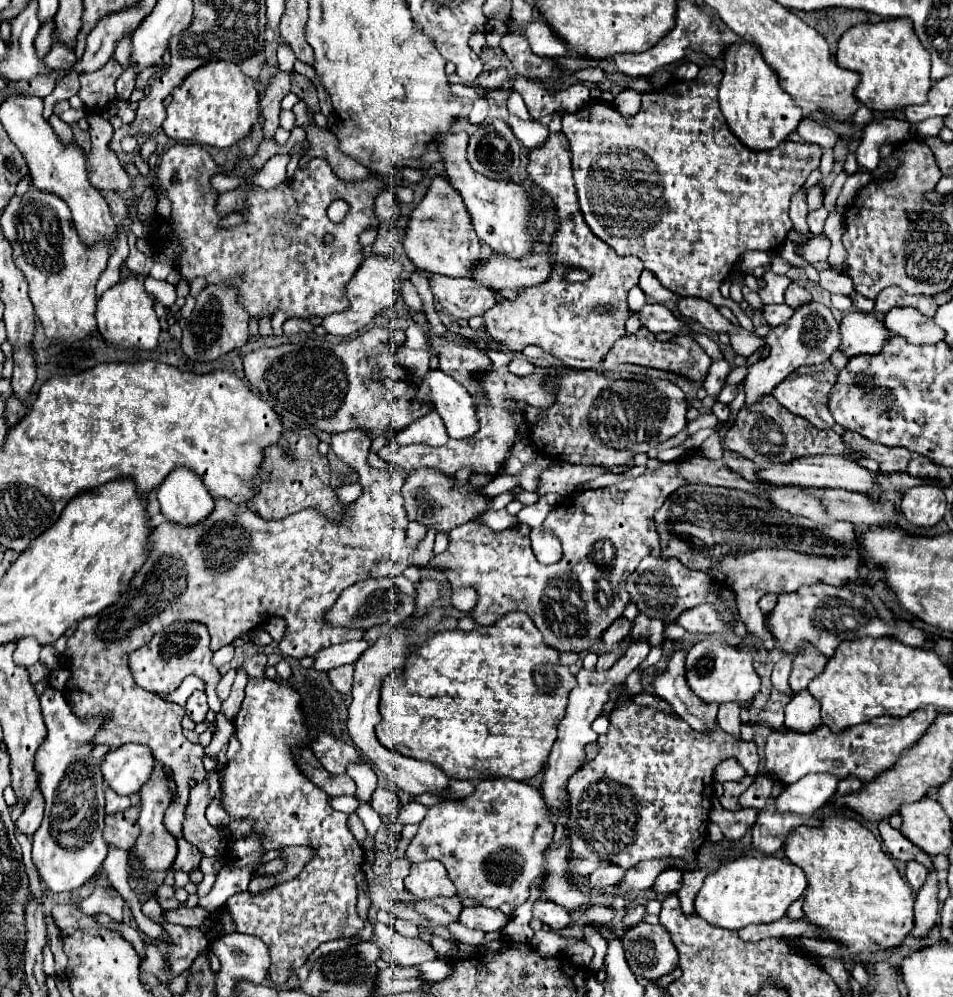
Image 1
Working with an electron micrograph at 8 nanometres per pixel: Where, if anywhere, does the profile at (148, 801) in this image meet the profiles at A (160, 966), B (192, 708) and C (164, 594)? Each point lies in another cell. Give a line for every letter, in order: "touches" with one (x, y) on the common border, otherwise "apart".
A: apart
B: apart
C: touches (171, 834)

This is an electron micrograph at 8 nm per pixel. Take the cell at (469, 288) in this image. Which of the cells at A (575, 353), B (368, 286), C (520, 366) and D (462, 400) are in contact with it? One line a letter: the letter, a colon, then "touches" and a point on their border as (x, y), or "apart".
A: touches (489, 307)
B: apart
C: apart
D: apart

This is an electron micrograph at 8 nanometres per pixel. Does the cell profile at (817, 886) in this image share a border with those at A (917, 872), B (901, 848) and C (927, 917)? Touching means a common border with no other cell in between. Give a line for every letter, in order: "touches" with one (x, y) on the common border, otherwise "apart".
A: touches (907, 881)
B: touches (887, 852)
C: touches (913, 912)

